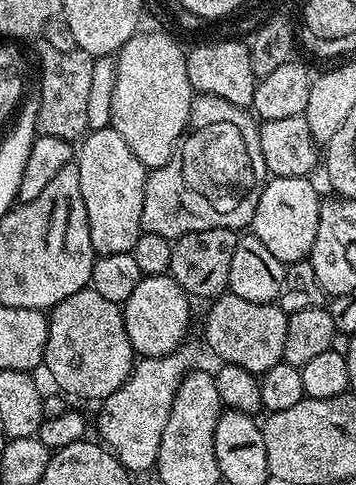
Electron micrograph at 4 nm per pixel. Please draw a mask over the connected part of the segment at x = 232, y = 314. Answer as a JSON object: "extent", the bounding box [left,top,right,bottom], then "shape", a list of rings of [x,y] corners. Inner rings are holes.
{"extent":[204,292,288,376],"shape":[[[225,292],[209,306],[212,307],[204,320],[204,338],[221,363],[238,364],[238,368],[246,368],[246,372],[259,376],[284,361],[288,315],[279,305],[271,302],[254,304]]]}

